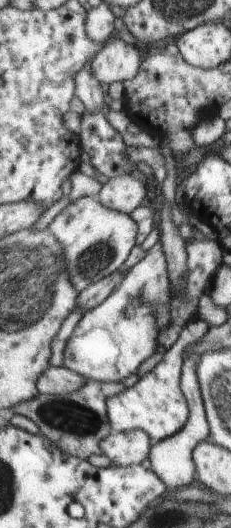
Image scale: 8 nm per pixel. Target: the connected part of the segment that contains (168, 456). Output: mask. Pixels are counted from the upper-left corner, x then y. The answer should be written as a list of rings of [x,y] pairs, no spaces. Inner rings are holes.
[[[188,355],[188,365],[184,365],[184,397],[188,397],[188,405],[192,405],[192,417],[188,417],[188,425],[184,425],[184,429],[180,429],[180,433],[175,433],[176,437],[170,436],[167,437],[168,441],[156,442],[149,457],[151,470],[164,481],[169,492],[188,487],[194,481],[196,465],[192,459],[192,452],[196,445],[204,442],[210,433],[202,391],[200,391],[200,383],[198,383],[198,373],[196,373],[198,359],[200,359],[200,355]]]

